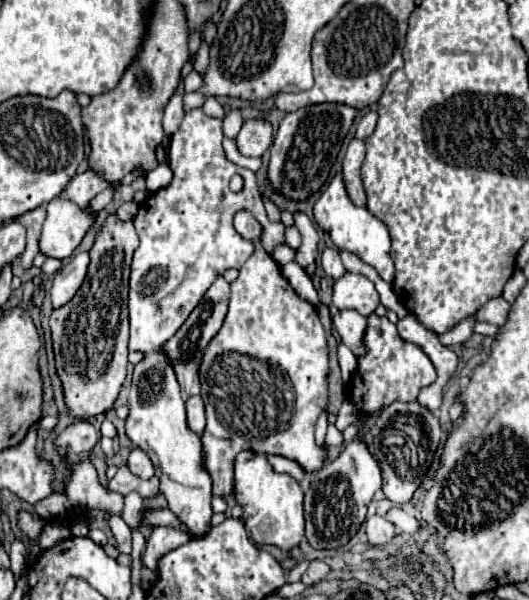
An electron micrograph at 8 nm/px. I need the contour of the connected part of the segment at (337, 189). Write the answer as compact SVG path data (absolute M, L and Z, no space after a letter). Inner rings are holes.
M338 172L330 184L324 186L316 206L314 206L314 218L318 222L318 226L328 232L328 236L332 238L332 242L340 248L340 250L348 250L354 252L356 256L360 256L366 264L374 266L378 270L378 274L382 276L382 280L392 282L394 278L394 262L390 258L390 234L388 228L376 218L372 216L366 208L358 208L352 204L352 200L346 194L346 186L342 180L342 172Z

